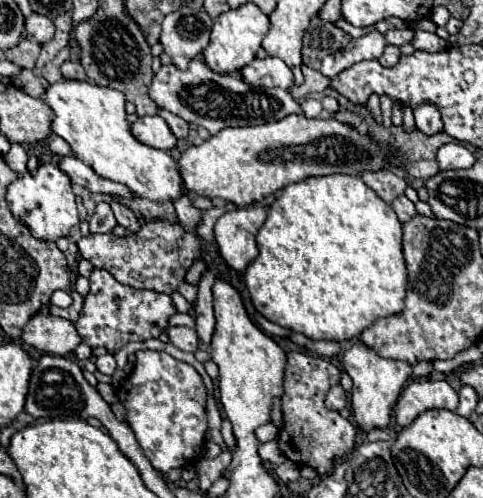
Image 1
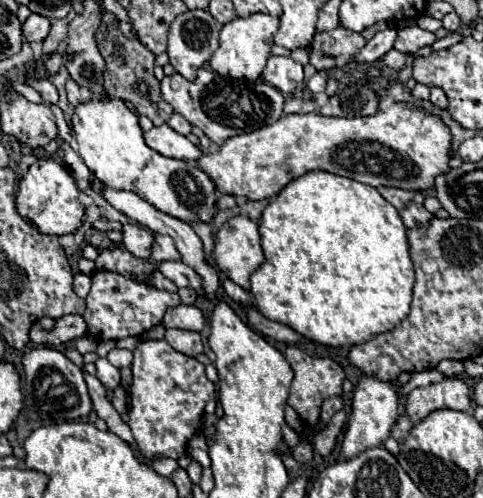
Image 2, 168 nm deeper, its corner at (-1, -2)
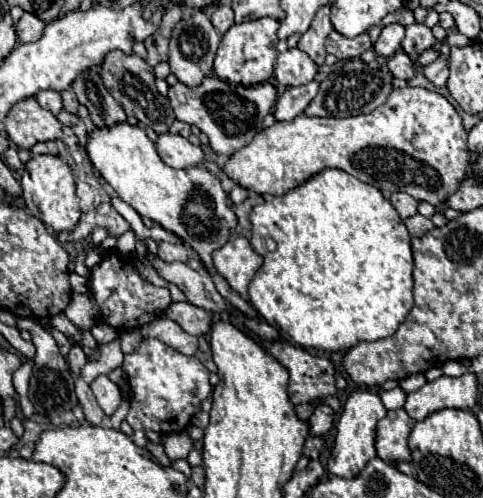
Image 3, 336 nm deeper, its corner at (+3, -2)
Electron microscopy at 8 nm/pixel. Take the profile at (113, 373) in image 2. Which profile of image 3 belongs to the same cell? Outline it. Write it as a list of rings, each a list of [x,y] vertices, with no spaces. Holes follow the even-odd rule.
[[[99,375],[93,385],[91,385],[93,393],[95,393],[95,399],[99,403],[99,407],[103,409],[103,413],[107,417],[111,417],[115,413],[115,409],[119,407],[121,403],[121,391],[119,387],[107,379],[107,375]]]

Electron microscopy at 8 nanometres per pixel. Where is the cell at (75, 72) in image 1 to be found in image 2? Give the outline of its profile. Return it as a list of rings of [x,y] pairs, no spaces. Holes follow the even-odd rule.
[[[71,77],[67,79],[65,89],[67,89],[67,97],[69,97],[71,105],[79,105],[79,103],[89,101],[89,99],[93,99],[93,97],[95,97],[91,89],[87,89],[87,87],[79,87],[79,85],[77,85],[77,83],[75,83]]]

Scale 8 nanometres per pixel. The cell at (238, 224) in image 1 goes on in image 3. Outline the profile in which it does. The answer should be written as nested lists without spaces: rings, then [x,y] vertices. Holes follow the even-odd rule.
[[[231,237],[219,251],[213,253],[215,269],[227,279],[233,291],[247,299],[247,287],[263,259],[251,249],[245,237]]]

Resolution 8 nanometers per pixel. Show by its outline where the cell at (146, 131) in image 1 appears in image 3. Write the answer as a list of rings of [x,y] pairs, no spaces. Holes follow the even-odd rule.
[[[159,135],[157,139],[157,151],[161,155],[161,159],[175,169],[187,169],[187,167],[195,167],[203,161],[203,151],[199,145],[189,143],[185,137],[181,135]]]

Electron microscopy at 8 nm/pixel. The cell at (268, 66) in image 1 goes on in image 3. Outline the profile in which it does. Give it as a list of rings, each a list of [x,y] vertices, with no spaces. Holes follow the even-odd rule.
[[[295,47],[295,49],[287,49],[277,57],[275,79],[283,87],[293,87],[293,85],[303,85],[313,81],[317,71],[319,67],[315,65],[315,61],[307,53]]]

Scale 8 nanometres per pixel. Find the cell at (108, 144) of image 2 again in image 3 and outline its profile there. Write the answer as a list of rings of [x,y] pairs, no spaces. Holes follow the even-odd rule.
[[[119,123],[113,129],[95,129],[89,135],[87,151],[91,163],[125,203],[129,203],[141,217],[159,223],[163,229],[185,241],[199,255],[199,261],[209,271],[215,289],[235,309],[255,317],[255,311],[249,307],[249,303],[239,293],[235,293],[213,267],[211,255],[231,237],[231,231],[237,225],[237,215],[231,209],[229,195],[225,195],[219,179],[211,171],[205,167],[189,167],[179,171],[171,169],[161,161],[155,143],[145,135],[145,131],[129,123]]]

